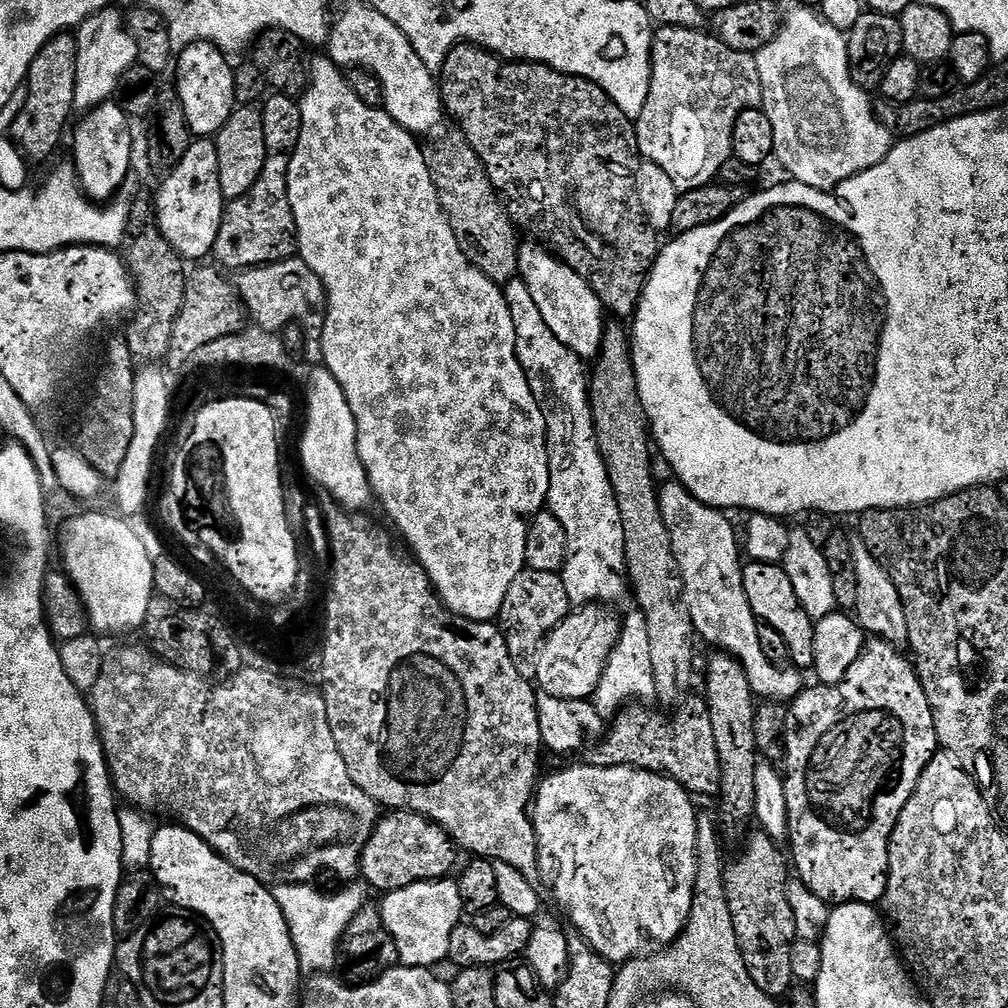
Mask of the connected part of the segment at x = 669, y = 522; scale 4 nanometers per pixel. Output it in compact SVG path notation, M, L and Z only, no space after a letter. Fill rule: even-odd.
M679 482L661 483L660 509L674 546L676 561L680 567L680 577L684 583L684 601L686 610L690 610L692 625L697 637L708 644L716 644L723 651L730 653L746 670L750 686L757 697L765 696L768 700L791 702L800 695L801 673L795 667L779 668L764 653L764 644L757 632L756 615L744 597L744 564L742 544L736 541L736 532L727 520L725 513L718 508L698 502ZM724 592L736 592L736 596L727 596Z

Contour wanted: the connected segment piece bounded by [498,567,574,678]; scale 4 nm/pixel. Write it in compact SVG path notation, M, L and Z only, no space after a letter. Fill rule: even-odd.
M525 567L518 578L514 578L510 590L506 590L506 602L502 602L498 627L506 638L506 646L510 650L514 666L518 666L518 674L535 677L536 657L540 655L541 644L549 632L553 632L567 618L573 608L566 594L563 575Z

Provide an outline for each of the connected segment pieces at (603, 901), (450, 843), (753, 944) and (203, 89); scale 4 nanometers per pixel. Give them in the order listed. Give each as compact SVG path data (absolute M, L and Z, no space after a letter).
M564 768L553 776L545 775L539 781L534 793L534 811L532 822L536 825L538 838L538 858L540 859L540 875L543 883L552 884L552 892L558 903L564 907L566 915L572 919L577 933L595 950L599 956L606 958L613 966L627 963L631 957L643 953L650 946L667 946L679 940L688 925L690 910L694 902L694 886L698 878L698 811L692 803L693 797L677 780L671 780L660 772L647 772L641 768Z
M396 810L385 815L372 829L364 853L360 855L360 876L369 889L377 888L380 894L387 894L414 882L445 879L451 873L448 871L457 867L456 852L456 841L433 820L427 820L417 812Z
M756 830L745 842L740 857L724 870L724 889L746 970L750 970L750 978L754 978L758 990L773 998L787 996L794 987L790 950L797 940L794 910L790 910L790 898L786 898L790 860L785 849L783 852L780 848L783 847L765 832Z
M198 42L183 49L175 61L176 81L174 81L174 87L186 110L186 122L190 126L193 137L215 137L216 133L222 130L222 126L226 126L226 122L237 107L234 94L236 74L233 65L228 65L228 60L229 57L210 42Z

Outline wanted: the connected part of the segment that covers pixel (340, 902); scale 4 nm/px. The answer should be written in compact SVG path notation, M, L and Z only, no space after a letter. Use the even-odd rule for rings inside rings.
M284 882L280 889L278 887L275 889L274 895L288 923L300 959L301 973L328 974L337 967L340 939L344 937L346 926L350 926L354 914L358 914L358 910L364 908L370 892L360 882L352 882L341 887L344 889L334 893L333 896L327 896L326 893L312 887L316 886L311 883Z

